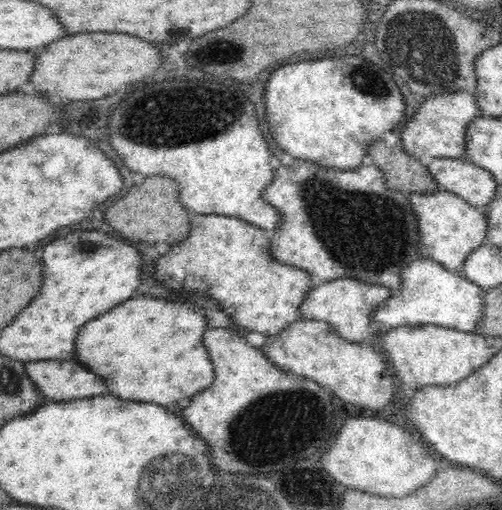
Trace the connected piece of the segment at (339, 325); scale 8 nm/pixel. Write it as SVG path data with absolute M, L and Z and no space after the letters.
M357 279L331 280L313 287L307 293L307 299L301 305L303 320L319 320L330 323L335 333L351 343L368 344L372 337L377 335L377 330L371 327L371 315L381 303L385 303L393 295L388 287L363 283Z

